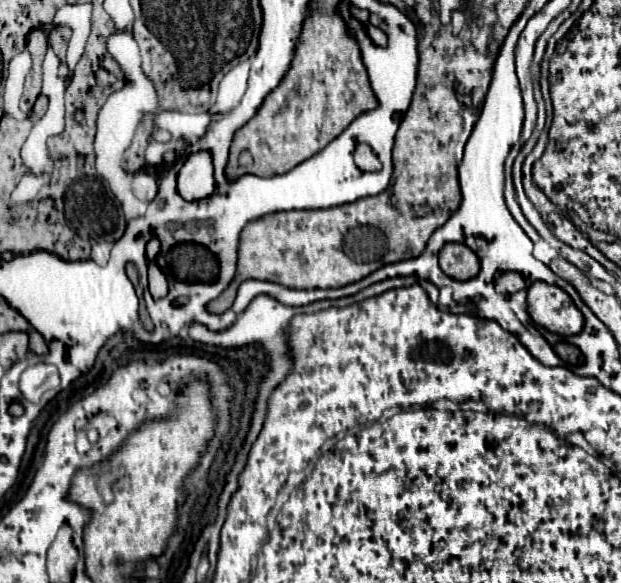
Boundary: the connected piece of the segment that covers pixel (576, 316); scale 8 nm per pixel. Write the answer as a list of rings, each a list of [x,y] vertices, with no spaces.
[[[534,282],[528,288],[528,314],[538,326],[562,336],[574,336],[584,326],[584,316],[572,298],[546,282]]]

